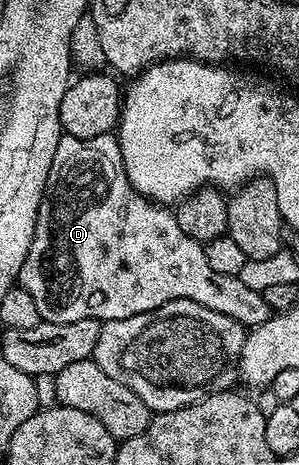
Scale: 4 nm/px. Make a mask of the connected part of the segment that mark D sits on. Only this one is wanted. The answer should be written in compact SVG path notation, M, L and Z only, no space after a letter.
M62 134L59 145L55 149L55 157L51 161L51 173L49 184L45 186L45 194L41 200L39 213L37 214L37 228L31 241L31 249L27 253L27 261L23 261L19 285L31 293L35 300L35 306L39 308L42 320L47 323L70 323L71 321L83 321L84 319L96 319L108 321L110 319L126 319L135 317L139 313L147 313L160 309L164 303L170 303L176 299L195 301L199 305L207 305L207 309L215 309L215 313L223 313L235 321L239 321L246 329L258 327L263 321L271 318L269 303L262 292L255 289L247 289L240 277L215 273L211 265L207 265L204 246L198 240L185 235L179 225L176 214L168 206L154 200L145 198L137 192L129 181L129 174L125 172L125 162L121 152L121 144L112 134L100 135L94 139L80 139L74 135Z

